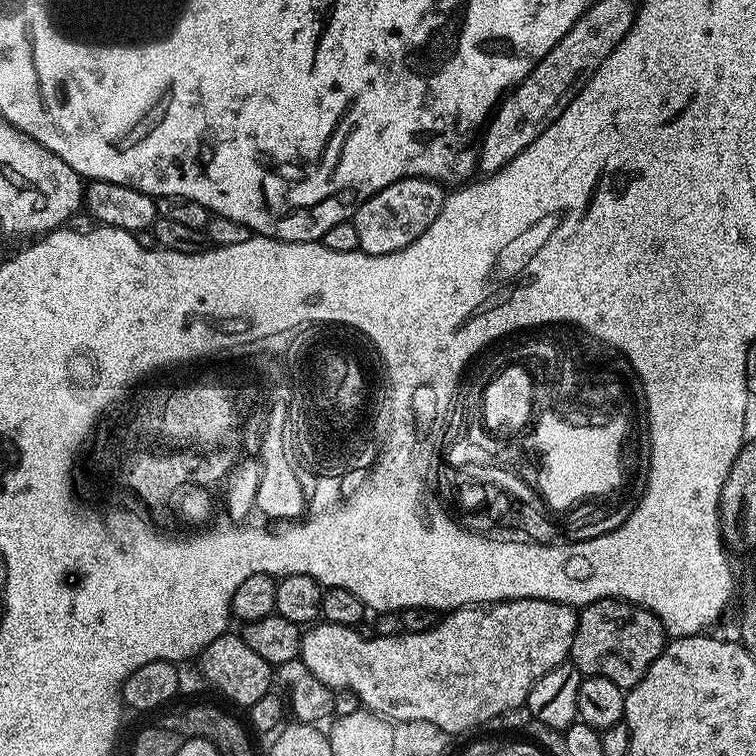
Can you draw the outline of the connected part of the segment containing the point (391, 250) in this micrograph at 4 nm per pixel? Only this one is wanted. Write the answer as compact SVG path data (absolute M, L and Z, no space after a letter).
M406 176L396 180L390 186L378 190L356 210L354 223L358 230L359 251L371 256L394 254L410 242L414 242L438 218L444 205L445 189L439 188L437 181L423 176Z

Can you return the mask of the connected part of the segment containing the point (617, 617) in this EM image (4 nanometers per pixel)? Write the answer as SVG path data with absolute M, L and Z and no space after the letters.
M615 598L595 600L593 604L585 604L579 609L570 660L584 676L610 678L610 682L614 682L619 688L627 690L633 688L644 677L646 670L650 670L650 666L658 658L665 643L664 623L650 610L640 608L637 604L629 604L626 600Z

